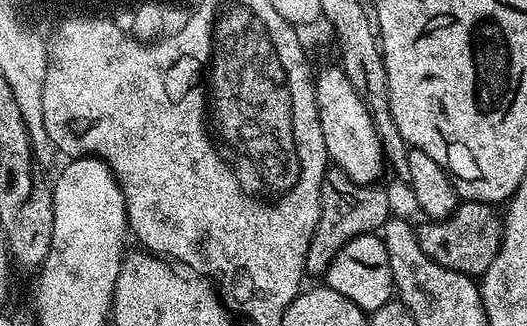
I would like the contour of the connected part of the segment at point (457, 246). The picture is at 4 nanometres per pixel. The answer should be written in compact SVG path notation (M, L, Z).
M466 200L447 218L423 221L416 233L419 248L431 261L449 270L459 270L461 274L480 276L492 264L502 243L503 215L486 200Z

